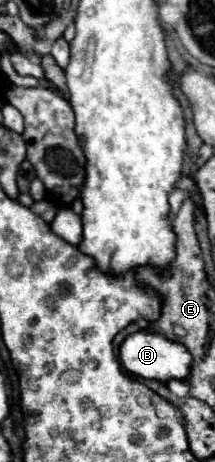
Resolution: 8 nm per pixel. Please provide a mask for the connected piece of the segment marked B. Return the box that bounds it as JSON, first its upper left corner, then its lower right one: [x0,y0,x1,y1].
[120,330,192,382]

